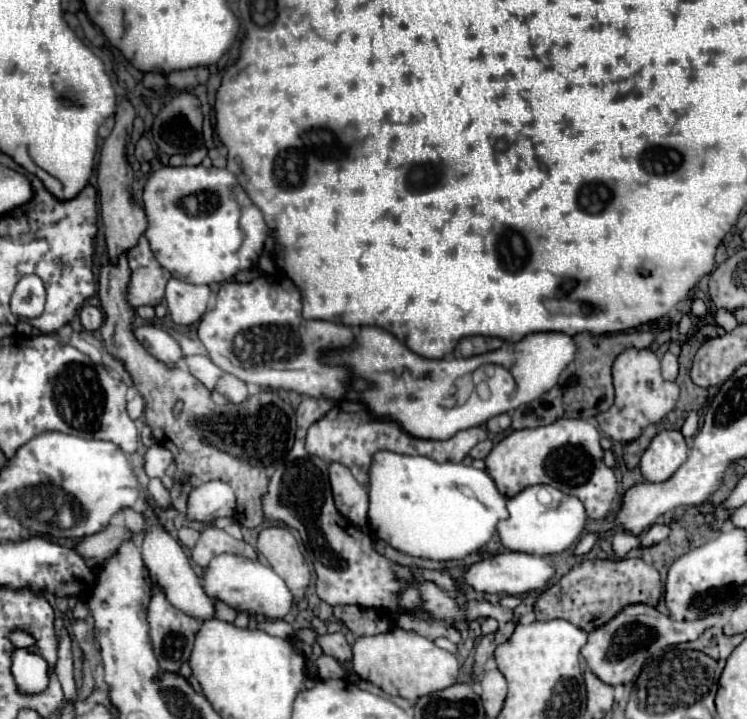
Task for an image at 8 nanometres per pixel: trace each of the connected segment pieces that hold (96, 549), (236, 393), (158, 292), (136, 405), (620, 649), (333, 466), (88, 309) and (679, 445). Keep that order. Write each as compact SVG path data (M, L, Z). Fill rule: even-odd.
M106 527L96 535L88 535L80 539L74 547L76 547L76 553L88 563L88 567L100 567L108 557L116 553L116 549L128 537L132 535L124 527Z
M224 373L224 375L220 377L220 383L216 385L216 391L222 393L230 403L242 403L242 401L246 401L246 397L248 397L246 383L240 381L238 377L230 375L230 373Z
M142 235L138 245L128 251L132 279L128 283L128 305L158 305L164 301L164 287L172 277L152 255L148 239Z
M134 395L130 401L128 401L128 415L130 419L140 419L142 417L142 411L144 411L144 399L140 395Z
M648 605L624 607L624 611L620 611L620 615L616 615L616 619L610 619L596 631L588 633L586 649L582 649L582 655L586 657L590 671L604 683L608 683L608 685L630 683L640 673L646 659L660 655L660 651L670 645L698 639L708 627L716 625L718 619L720 619L720 615L708 615L708 617L696 619L692 623L688 623L688 621L676 623L676 619L672 619Z
M330 463L328 467L330 473L330 487L332 487L332 495L334 495L334 503L336 509L350 519L350 523L368 533L368 493L364 487L360 487L360 483L356 483L354 475L348 471L348 467L340 465L340 463Z
M92 305L80 307L78 317L80 317L80 321L82 321L82 325L84 325L86 331L96 331L102 325L102 319L104 319L102 311L98 307L92 307Z
M660 431L640 459L640 471L646 481L666 481L688 455L688 445L680 431Z

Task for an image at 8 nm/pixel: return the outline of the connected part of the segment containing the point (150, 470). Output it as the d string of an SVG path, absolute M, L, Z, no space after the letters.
M154 443L154 445L150 445L146 449L144 471L146 471L146 475L150 479L152 477L164 477L164 473L166 473L166 469L168 469L170 463L172 463L172 453L166 447Z

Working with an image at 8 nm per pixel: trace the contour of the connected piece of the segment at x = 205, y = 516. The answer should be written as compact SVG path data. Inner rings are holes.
M222 481L196 485L188 495L186 519L196 523L212 523L218 517L234 517L236 499L232 489Z

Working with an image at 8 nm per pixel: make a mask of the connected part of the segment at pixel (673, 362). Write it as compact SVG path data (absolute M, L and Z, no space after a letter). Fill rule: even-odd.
M666 353L666 355L662 357L662 375L664 375L664 379L668 379L668 381L674 381L674 379L676 379L676 375L678 375L678 357L676 357L676 355Z

